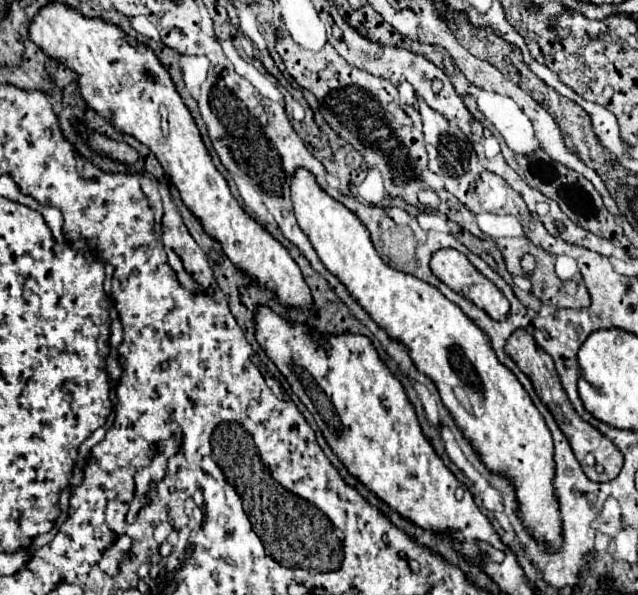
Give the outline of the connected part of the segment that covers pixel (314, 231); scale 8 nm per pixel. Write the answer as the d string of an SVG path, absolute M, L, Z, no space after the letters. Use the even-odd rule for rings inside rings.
M295 169L291 175L291 203L297 217L297 223L301 231L309 237L313 249L317 251L323 265L345 283L349 293L359 301L359 305L383 327L391 339L397 339L405 343L411 351L411 357L421 373L433 379L433 383L439 389L439 395L445 403L445 407L451 411L457 427L463 431L463 435L471 441L475 451L479 453L481 461L495 473L507 475L513 485L517 487L517 501L519 501L519 515L525 523L525 527L531 529L535 539L543 539L553 547L561 545L561 517L559 517L559 505L553 493L553 475L555 475L555 463L553 463L553 439L551 431L545 425L545 419L533 405L529 393L523 389L519 379L503 365L499 363L489 337L485 331L481 331L459 305L449 301L437 287L409 275L403 271L397 271L389 267L377 253L371 235L367 227L359 221L359 217L349 211L343 203L329 197L313 177L309 169Z

